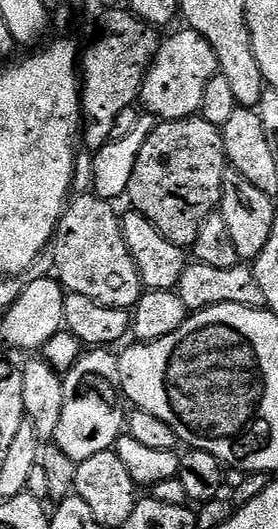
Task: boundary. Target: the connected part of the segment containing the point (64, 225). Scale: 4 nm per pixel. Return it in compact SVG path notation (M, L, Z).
M87 192L80 198L72 197L68 201L62 216L59 218L59 227L55 229L55 237L49 247L49 255L55 261L54 273L59 283L68 294L89 296L89 300L97 300L97 304L105 304L109 308L131 310L139 298L145 293L143 281L137 272L137 264L133 264L133 256L129 256L129 248L125 248L123 223L120 215L110 201L98 198L93 192Z

